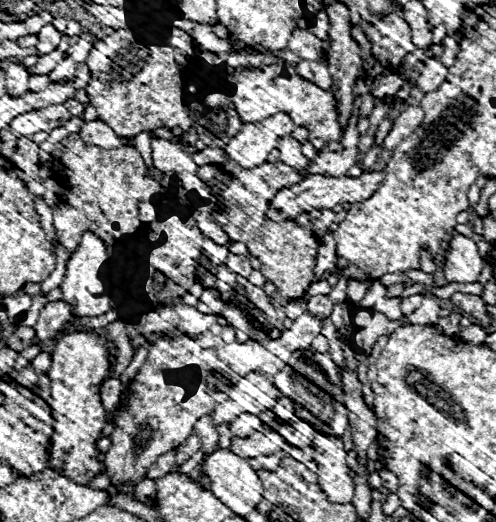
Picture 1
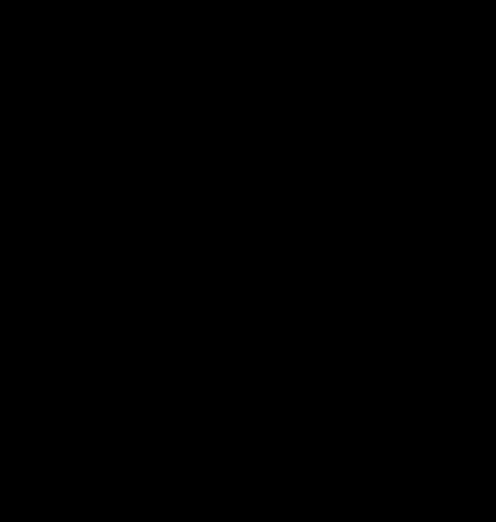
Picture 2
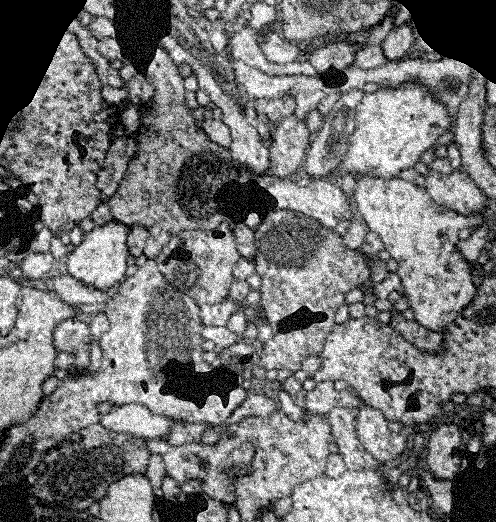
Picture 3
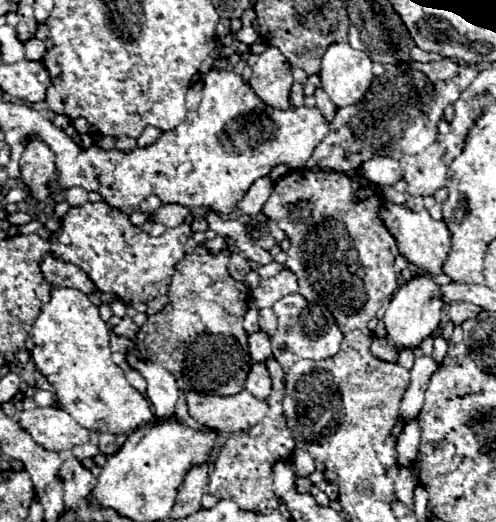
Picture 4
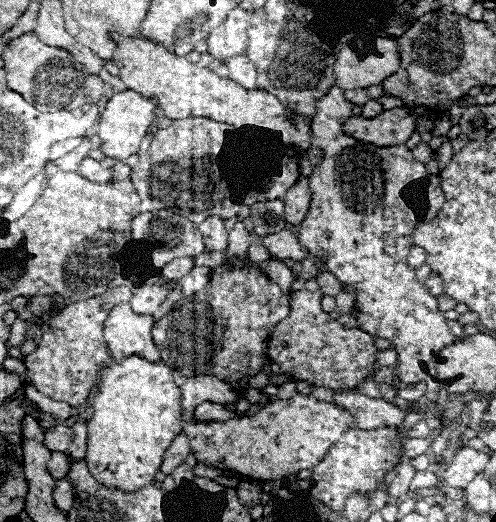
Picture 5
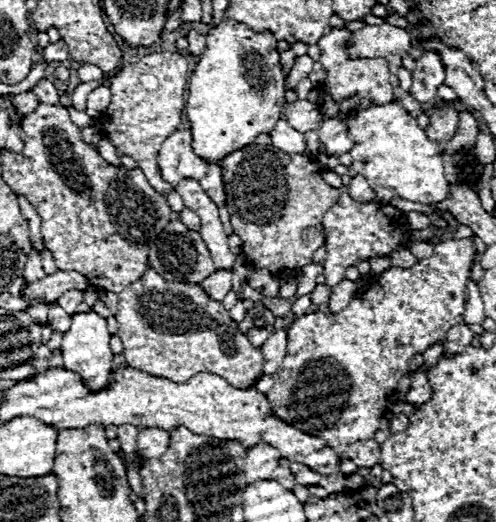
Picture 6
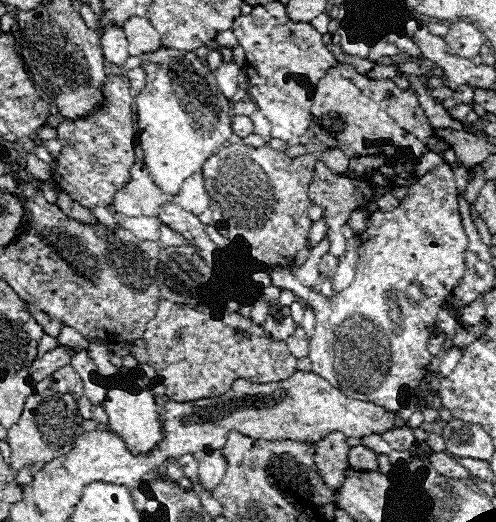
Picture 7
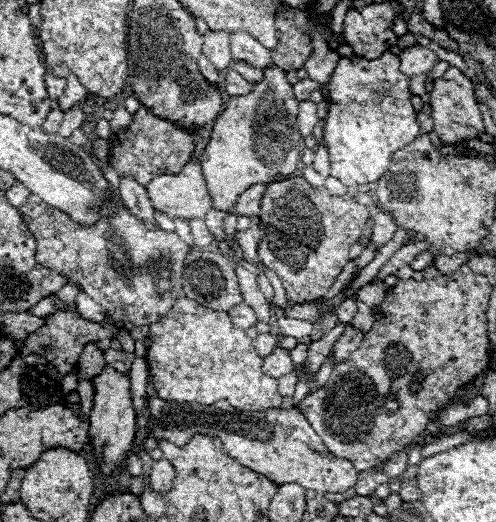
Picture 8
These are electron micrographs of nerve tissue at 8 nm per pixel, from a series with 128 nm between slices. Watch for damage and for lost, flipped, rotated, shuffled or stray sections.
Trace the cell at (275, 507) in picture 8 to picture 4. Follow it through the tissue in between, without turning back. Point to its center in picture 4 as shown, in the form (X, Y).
(215, 153)

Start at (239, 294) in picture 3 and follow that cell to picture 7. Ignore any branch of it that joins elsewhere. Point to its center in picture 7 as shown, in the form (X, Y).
(172, 238)

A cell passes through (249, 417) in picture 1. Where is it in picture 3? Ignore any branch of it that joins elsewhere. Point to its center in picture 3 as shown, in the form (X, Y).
(156, 471)

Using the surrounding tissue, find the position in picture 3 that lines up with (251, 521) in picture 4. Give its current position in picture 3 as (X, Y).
(278, 82)

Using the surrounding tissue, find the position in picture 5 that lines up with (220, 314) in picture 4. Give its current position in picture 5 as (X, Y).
(222, 299)

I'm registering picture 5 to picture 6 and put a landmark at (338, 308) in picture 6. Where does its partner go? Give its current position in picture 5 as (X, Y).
(331, 269)

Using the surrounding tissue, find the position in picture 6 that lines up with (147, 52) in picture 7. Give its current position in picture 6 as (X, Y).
(224, 30)

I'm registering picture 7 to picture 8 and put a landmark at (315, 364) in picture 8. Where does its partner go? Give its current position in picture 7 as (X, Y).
(314, 318)

